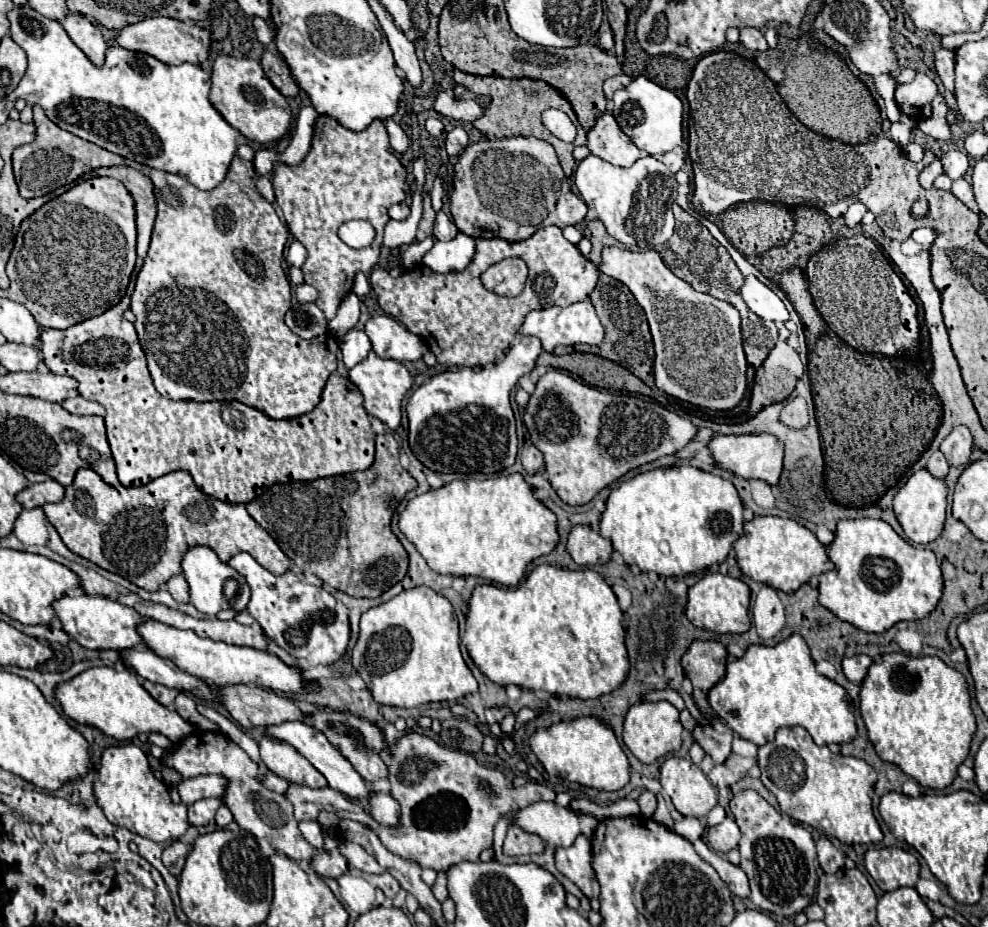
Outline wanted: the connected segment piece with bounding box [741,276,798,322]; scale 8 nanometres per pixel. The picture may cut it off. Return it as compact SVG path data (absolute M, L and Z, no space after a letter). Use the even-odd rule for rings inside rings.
M749 276L745 278L745 286L741 288L741 296L747 302L749 310L755 312L761 320L771 322L787 322L790 315L798 315L794 310L785 308L785 304L777 298L773 290L769 290L765 284L761 284L757 278Z

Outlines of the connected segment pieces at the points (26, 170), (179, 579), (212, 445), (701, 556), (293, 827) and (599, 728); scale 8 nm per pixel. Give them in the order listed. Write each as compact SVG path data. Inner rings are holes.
M33 106L33 122L37 128L37 136L31 144L19 146L13 150L13 172L15 180L19 186L19 192L23 198L37 198L45 196L61 186L67 186L81 178L83 174L89 174L91 170L101 168L103 164L107 166L119 166L119 156L117 154L105 154L103 148L97 144L91 144L87 140L81 140L79 136L73 136L67 130L61 130L57 124L53 124L43 108ZM105 156L105 158L103 158ZM109 156L109 160L107 160Z
M173 576L169 582L167 582L167 590L171 592L171 596L177 600L177 602L189 602L189 588L187 588L187 580L183 580L183 576Z
M123 298L107 312L79 322L67 330L41 328L41 352L47 368L53 374L75 378L77 392L87 400L97 400L107 410L107 440L117 464L119 482L123 486L137 488L169 472L185 470L191 474L195 486L203 494L229 504L249 504L267 488L271 488L271 484L339 476L347 472L367 470L373 464L375 434L371 432L371 424L363 408L363 396L349 378L343 378L339 372L331 374L323 390L323 398L315 406L315 410L295 420L271 420L263 412L241 402L237 408L225 406L221 402L175 402L163 398L155 390L145 364L145 354L137 340L135 326L123 318L123 312L127 308L129 298Z
M675 466L675 468L669 468L669 470L657 468L657 470L651 470L651 472L637 474L635 478L623 482L619 488L615 488L609 494L605 512L601 516L601 530L599 530L599 534L613 542L613 550L617 550L623 556L627 566L635 564L635 566L639 566L641 572L657 572L659 576L685 576L685 574L693 574L697 570L711 568L713 564L721 564L727 558L727 554L731 552L733 542L743 534L743 504L741 504L741 498L737 494L735 486L729 480L723 480L719 476L713 476L709 472L703 472L703 470L697 470L697 468L691 468L691 466Z
M195 730L185 740L181 740L173 752L161 758L161 764L177 770L185 780L195 778L197 772L201 774L219 774L227 780L227 788L223 794L223 804L231 808L233 820L239 828L251 832L255 838L265 838L275 852L289 856L291 860L311 860L313 848L305 842L297 828L297 820L293 816L293 804L273 790L269 790L261 782L259 766L243 752L233 740L229 740L223 732L211 730Z
M575 718L557 722L543 732L535 732L529 744L549 776L607 792L621 790L629 782L629 760L619 746L611 726L603 724L597 718Z

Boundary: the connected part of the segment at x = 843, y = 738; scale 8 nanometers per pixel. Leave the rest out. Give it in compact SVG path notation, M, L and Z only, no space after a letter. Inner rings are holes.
M799 634L775 646L749 646L743 658L727 664L727 676L711 688L709 704L731 730L757 746L771 742L783 726L803 726L815 744L845 744L857 736L845 688L815 670L809 646Z

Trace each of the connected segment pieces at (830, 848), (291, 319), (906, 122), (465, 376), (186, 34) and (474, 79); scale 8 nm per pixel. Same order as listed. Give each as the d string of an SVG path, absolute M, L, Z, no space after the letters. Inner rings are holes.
M827 838L817 840L817 856L819 856L819 864L825 870L825 874L835 874L845 864L845 854L837 850Z
M295 302L285 314L285 324L289 326L289 330L293 334L297 334L299 338L305 338L305 340L327 334L327 320L315 304Z
M903 116L901 118L901 122L897 122L897 124L891 124L891 128L889 128L889 138L895 142L895 144L899 144L899 148L907 148L907 144L909 144L909 138L911 138L911 126L913 124L917 124L917 122L913 122L909 116Z
M523 336L503 362L487 368L457 368L435 374L407 400L409 448L429 470L441 474L497 474L515 464L517 434L509 394L517 380L535 368L543 346L537 336Z
M147 18L143 22L131 24L127 28L121 28L117 34L117 44L121 48L133 50L133 52L143 52L149 56L155 56L157 60L165 64L201 64L205 60L205 50L209 50L211 36L207 30L191 24L191 22L179 22L173 18Z
M453 70L453 78L457 84L469 88L475 94L491 94L491 104L485 112L483 118L475 120L473 126L483 132L485 136L495 136L495 138L509 138L509 136L535 136L541 140L547 140L558 155L561 168L567 178L571 176L573 168L575 168L575 158L573 158L573 148L587 144L587 132L579 126L575 112L571 108L571 104L549 84L541 82L541 80L529 80L529 78L521 78L521 80L507 80L507 78L493 78L493 76L473 76L473 74L465 74L461 70ZM547 108L559 108L565 114L569 114L571 122L577 127L577 136L571 143L561 142L559 138L555 138L543 124L541 124L541 112Z

